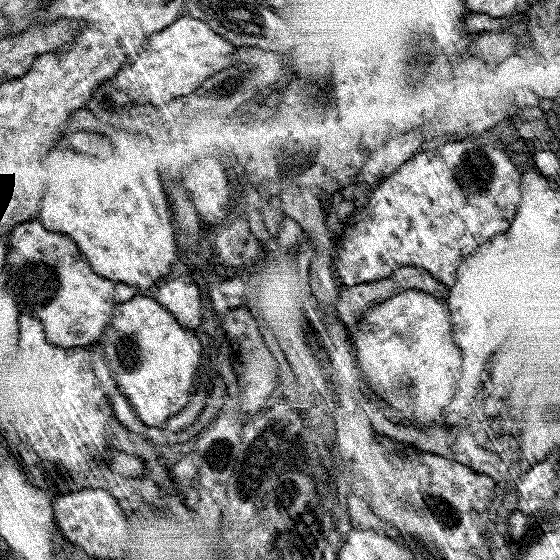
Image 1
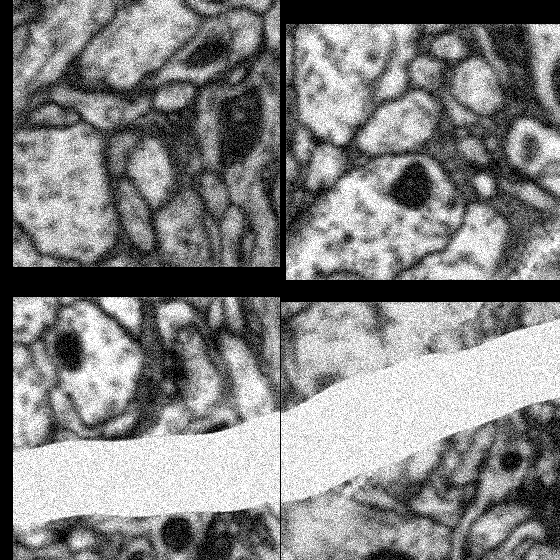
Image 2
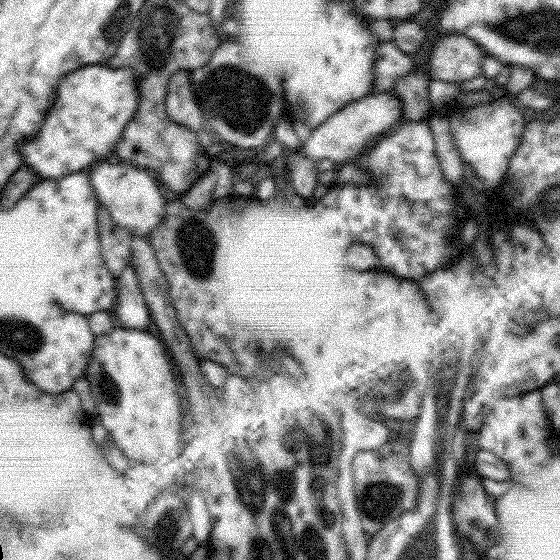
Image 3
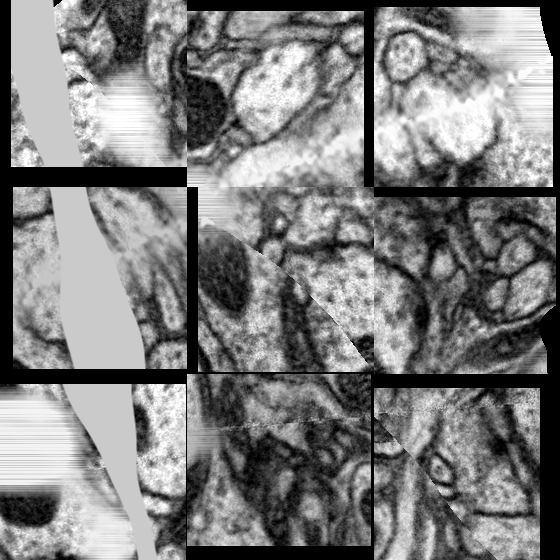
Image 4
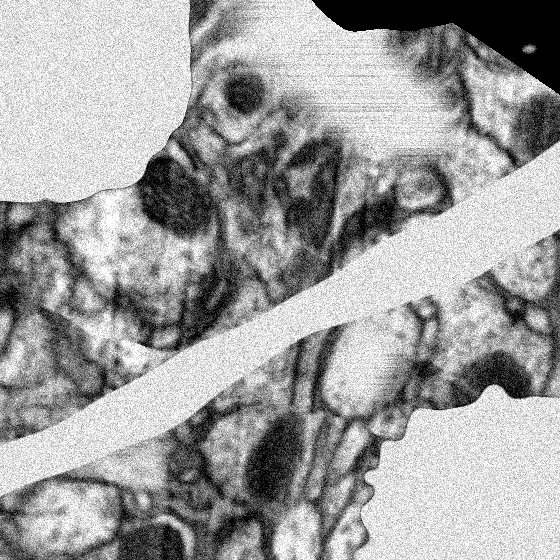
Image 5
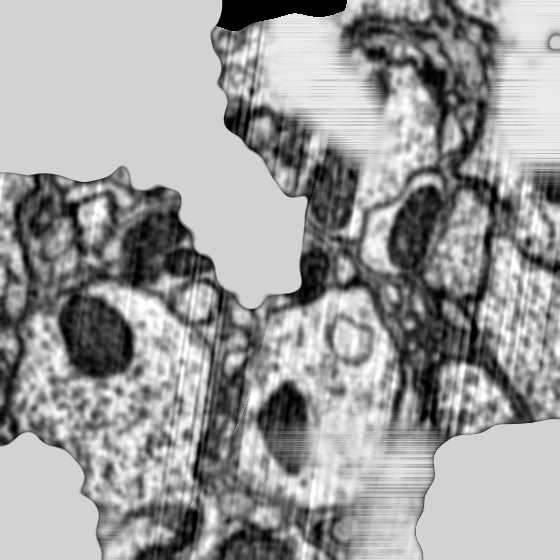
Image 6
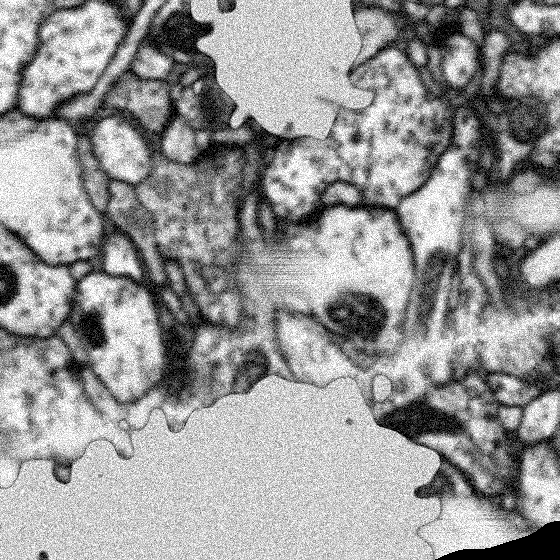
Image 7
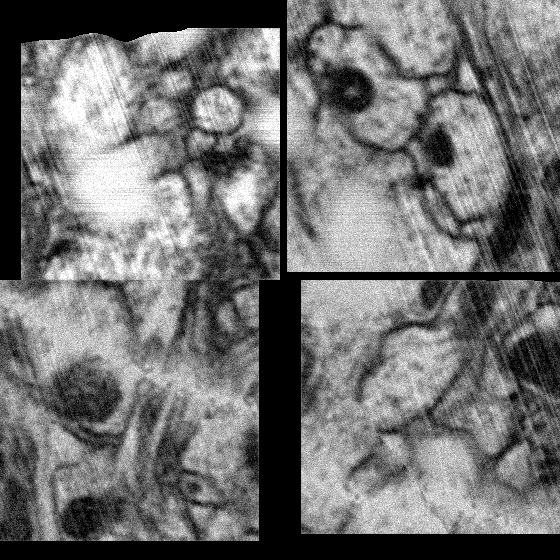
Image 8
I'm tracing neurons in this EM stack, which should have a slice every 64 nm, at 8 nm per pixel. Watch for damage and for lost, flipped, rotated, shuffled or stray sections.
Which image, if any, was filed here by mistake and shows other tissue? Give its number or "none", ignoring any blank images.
6

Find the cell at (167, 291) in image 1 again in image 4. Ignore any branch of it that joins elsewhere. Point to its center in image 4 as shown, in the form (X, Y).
(173, 317)

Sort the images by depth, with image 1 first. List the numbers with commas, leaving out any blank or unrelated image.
1, 2, 7, 8, 3, 5, 4

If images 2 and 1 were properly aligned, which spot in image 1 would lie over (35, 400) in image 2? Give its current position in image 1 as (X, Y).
(97, 402)

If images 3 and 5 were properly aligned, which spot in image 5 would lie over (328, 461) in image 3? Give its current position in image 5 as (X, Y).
(261, 153)

